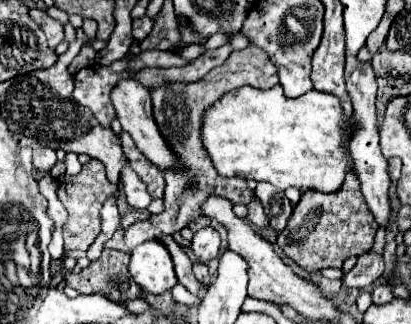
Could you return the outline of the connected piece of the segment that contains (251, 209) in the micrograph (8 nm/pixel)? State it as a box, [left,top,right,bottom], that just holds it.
[248,198,268,226]

